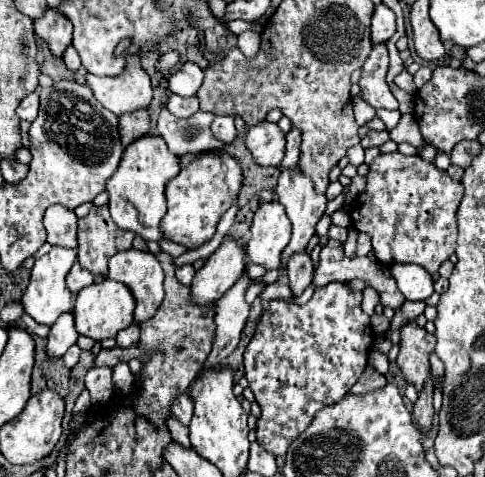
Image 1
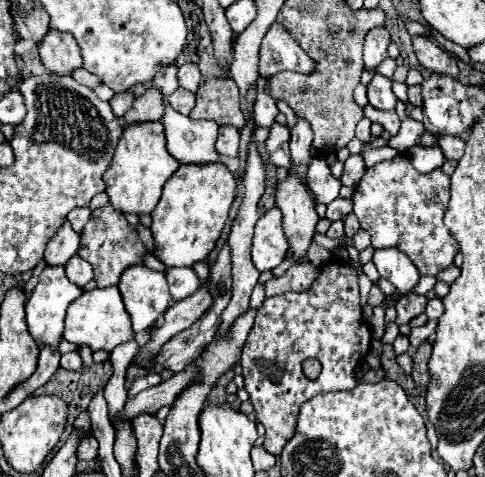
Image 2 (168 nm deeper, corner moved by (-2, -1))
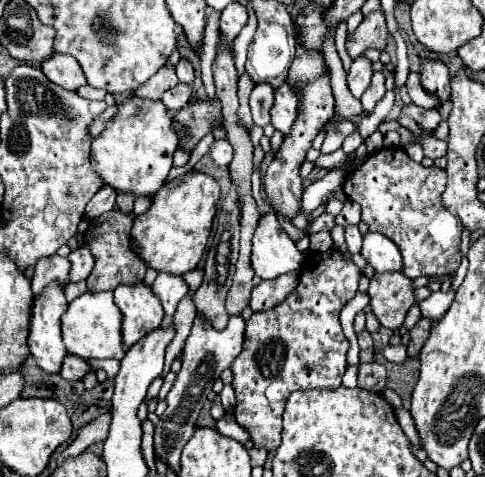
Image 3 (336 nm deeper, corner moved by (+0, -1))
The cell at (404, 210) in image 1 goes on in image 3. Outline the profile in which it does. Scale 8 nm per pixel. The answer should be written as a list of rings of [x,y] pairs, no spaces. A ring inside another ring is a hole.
[[[380,149],[368,159],[358,165],[354,171],[350,171],[346,177],[348,183],[344,183],[344,193],[348,199],[360,203],[362,207],[362,221],[368,223],[370,231],[378,231],[392,239],[402,255],[402,273],[410,279],[416,279],[420,275],[428,277],[442,277],[456,273],[460,265],[460,233],[462,223],[458,223],[458,217],[454,217],[444,205],[442,205],[442,191],[446,187],[446,173],[436,167],[422,167],[420,163],[414,163],[404,149]]]

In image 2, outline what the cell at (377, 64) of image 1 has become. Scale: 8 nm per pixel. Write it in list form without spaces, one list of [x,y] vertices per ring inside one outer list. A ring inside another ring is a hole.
[[[374,73],[372,81],[368,83],[368,101],[376,109],[384,109],[384,111],[396,109],[398,97],[392,93],[392,81],[384,75]]]

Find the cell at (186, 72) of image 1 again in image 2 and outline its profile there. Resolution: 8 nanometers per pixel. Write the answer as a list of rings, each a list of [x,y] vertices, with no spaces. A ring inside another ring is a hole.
[[[184,63],[178,67],[178,83],[180,87],[196,93],[198,85],[202,83],[202,75],[200,75],[200,69],[196,63]]]

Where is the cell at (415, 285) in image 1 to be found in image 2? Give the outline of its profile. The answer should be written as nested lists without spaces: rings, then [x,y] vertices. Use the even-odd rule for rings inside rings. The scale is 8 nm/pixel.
[[[376,249],[372,261],[374,261],[380,277],[388,279],[400,295],[414,291],[414,287],[418,285],[418,279],[420,279],[418,269],[398,249]]]

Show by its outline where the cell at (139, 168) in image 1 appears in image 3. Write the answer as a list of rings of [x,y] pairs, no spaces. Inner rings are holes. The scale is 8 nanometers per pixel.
[[[130,95],[118,105],[118,115],[114,115],[110,123],[106,123],[100,137],[92,141],[90,161],[94,171],[104,179],[104,183],[114,187],[116,191],[130,191],[134,195],[154,195],[166,183],[168,171],[172,169],[172,155],[176,147],[178,147],[178,137],[174,135],[172,117],[164,107],[164,103],[152,99],[138,99],[136,95]]]

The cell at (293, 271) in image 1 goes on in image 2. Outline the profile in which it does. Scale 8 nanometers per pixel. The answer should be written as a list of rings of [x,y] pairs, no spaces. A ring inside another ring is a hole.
[[[288,175],[276,187],[276,205],[284,213],[284,233],[292,257],[306,261],[316,223],[320,219],[314,209],[314,201],[310,199],[310,193],[304,189],[300,179]]]

